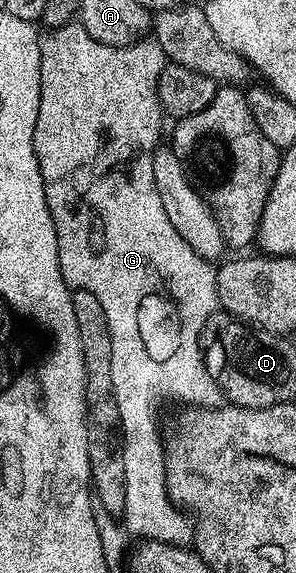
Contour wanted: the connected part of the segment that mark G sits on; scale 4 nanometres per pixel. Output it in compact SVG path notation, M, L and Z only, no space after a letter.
M71 21L64 24L62 27L55 27L49 32L50 36L41 40L42 45L42 60L40 61L40 109L36 117L36 133L34 134L34 148L36 149L36 157L40 165L40 173L44 177L44 193L48 201L48 209L52 213L52 221L56 225L56 237L58 238L58 256L60 257L60 273L64 277L64 281L74 291L87 291L94 294L96 301L100 301L100 305L104 308L104 317L108 317L108 329L112 337L112 357L110 358L110 372L112 373L112 385L114 386L114 396L116 397L116 405L118 406L118 426L120 428L120 446L122 449L122 460L124 461L124 501L126 506L122 508L121 518L126 518L126 527L134 535L139 535L137 538L142 541L153 541L155 543L171 543L177 547L189 544L194 538L194 529L191 520L187 518L183 512L179 511L174 506L173 501L168 497L166 492L166 470L164 469L164 457L166 456L166 449L164 446L164 431L158 428L158 407L157 403L161 399L174 399L180 403L190 403L191 408L194 409L213 409L219 406L220 403L220 388L216 382L215 376L209 375L206 372L206 363L202 360L202 330L206 327L206 322L210 319L210 314L213 313L214 307L216 311L216 267L211 260L200 257L200 253L196 253L192 249L192 245L188 245L188 241L184 241L184 237L180 237L180 233L176 233L176 229L172 229L172 225L168 221L168 213L164 213L164 205L160 201L160 193L156 193L156 177L152 177L152 157L154 150L160 146L158 139L162 135L162 119L164 120L164 112L160 101L158 100L158 78L163 69L165 69L168 62L166 54L160 49L160 45L155 43L153 38L143 37L137 43L129 43L127 47L109 47L100 41L93 39L89 33L82 28L81 22Z

